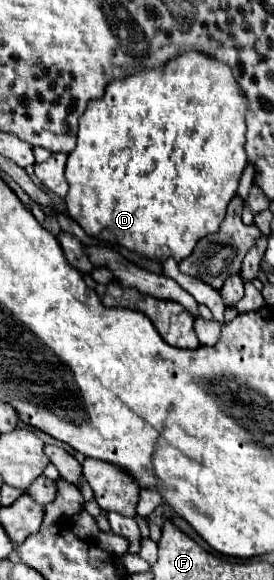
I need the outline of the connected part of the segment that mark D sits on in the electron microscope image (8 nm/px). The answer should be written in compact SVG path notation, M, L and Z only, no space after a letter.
M186 52L180 58L170 60L170 64L162 68L140 72L124 80L112 80L106 88L106 94L102 98L90 100L86 106L86 112L80 116L78 144L74 152L68 154L68 162L66 162L66 180L70 188L64 200L66 200L68 216L74 222L78 222L90 238L96 238L100 242L108 242L114 246L124 246L126 250L136 252L138 256L150 258L154 262L164 262L168 258L174 258L176 262L180 262L188 258L200 238L218 232L220 222L226 216L226 206L236 196L238 180L242 176L242 170L248 164L246 150L244 150L244 138L246 138L244 116L246 116L246 96L242 94L242 90L238 90L238 84L234 82L234 76L230 74L230 68L222 66L222 62L214 62L206 58L206 54Z

